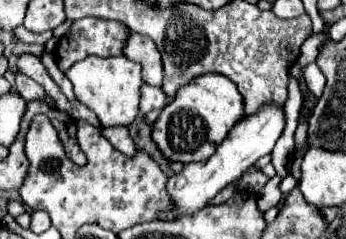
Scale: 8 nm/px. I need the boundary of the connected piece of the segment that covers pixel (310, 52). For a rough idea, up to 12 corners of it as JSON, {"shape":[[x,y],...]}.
{"shape":[[310,35],[298,57],[300,69],[310,65],[326,35]]}

